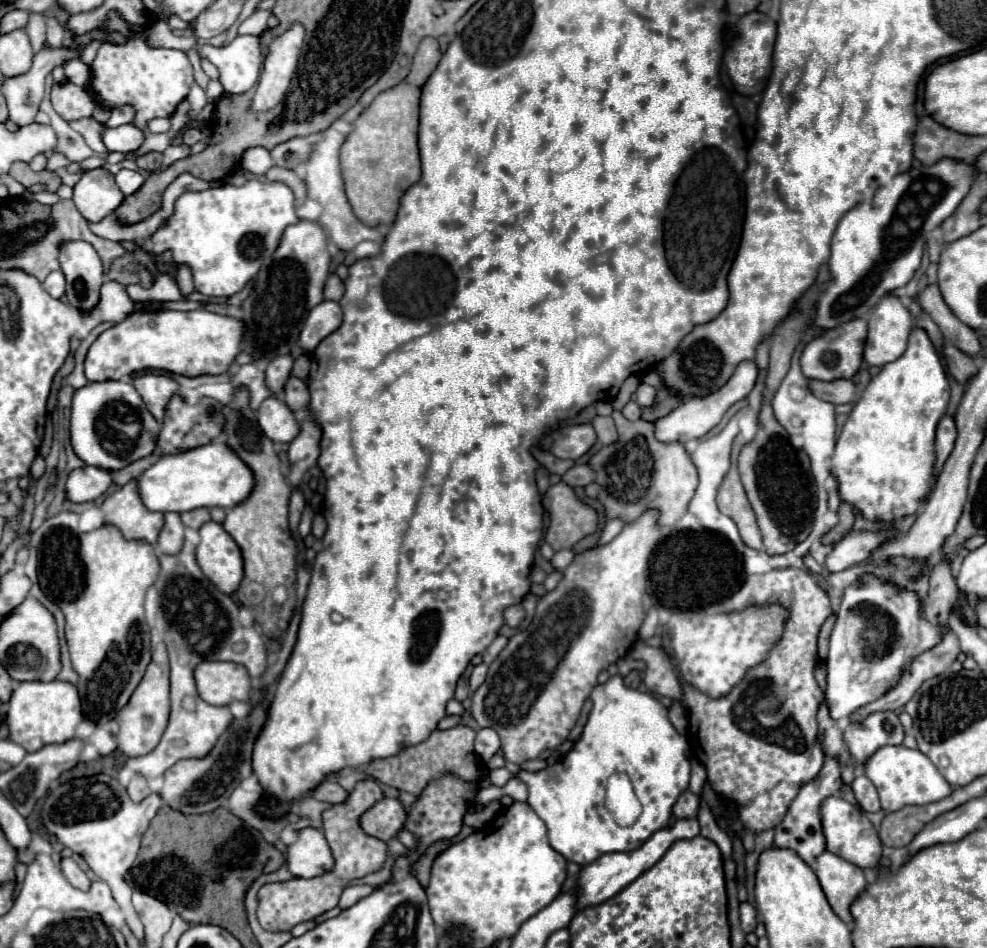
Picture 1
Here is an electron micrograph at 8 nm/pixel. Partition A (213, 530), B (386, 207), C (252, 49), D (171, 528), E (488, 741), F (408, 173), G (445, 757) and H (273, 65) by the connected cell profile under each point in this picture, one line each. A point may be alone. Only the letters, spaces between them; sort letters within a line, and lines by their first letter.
A
B F
C
D
E
G
H

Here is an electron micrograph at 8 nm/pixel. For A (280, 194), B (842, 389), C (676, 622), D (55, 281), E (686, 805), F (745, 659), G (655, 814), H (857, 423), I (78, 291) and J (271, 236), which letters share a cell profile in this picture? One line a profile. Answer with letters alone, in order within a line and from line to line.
A J
B
C F
D
E
G
H
I

